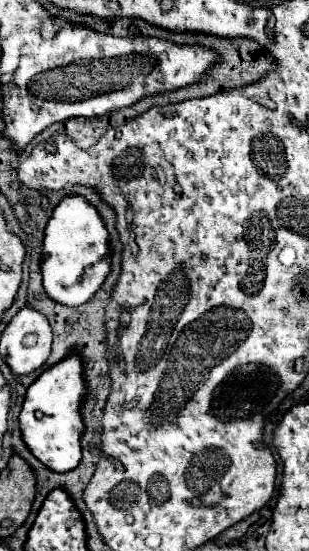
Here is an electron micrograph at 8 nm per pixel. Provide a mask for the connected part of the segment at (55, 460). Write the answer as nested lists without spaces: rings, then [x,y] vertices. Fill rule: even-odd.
[[[69,353],[63,361],[43,371],[27,389],[19,415],[23,439],[31,453],[57,473],[67,473],[81,461],[83,397],[87,397],[87,383],[83,381],[83,357],[79,357],[79,353]]]

